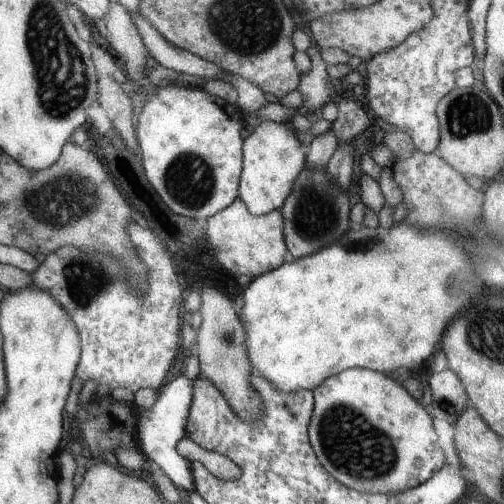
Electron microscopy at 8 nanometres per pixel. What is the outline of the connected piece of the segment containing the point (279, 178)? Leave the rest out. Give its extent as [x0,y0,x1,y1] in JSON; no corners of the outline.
[238,121,307,216]

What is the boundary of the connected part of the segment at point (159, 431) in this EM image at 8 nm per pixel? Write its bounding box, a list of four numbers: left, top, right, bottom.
[129,375,196,496]

